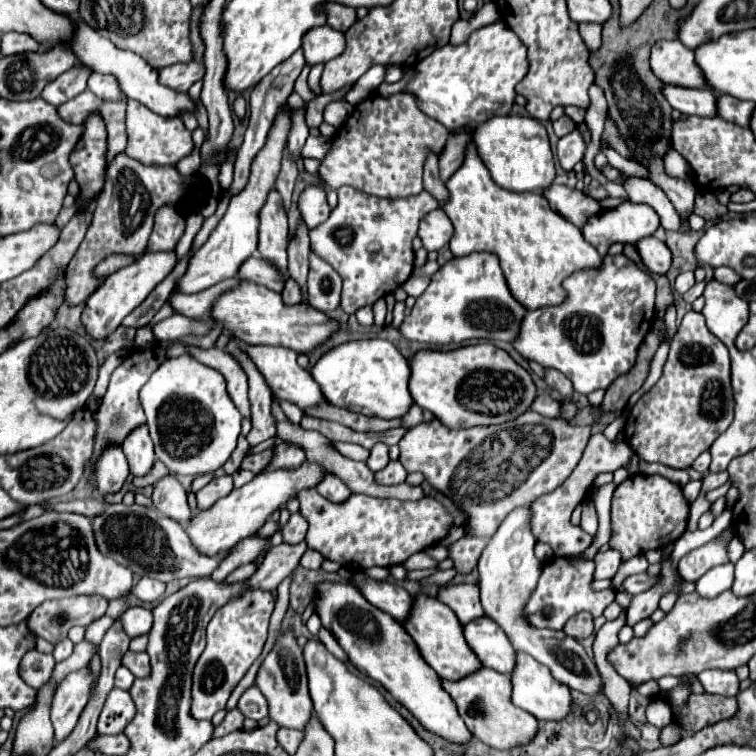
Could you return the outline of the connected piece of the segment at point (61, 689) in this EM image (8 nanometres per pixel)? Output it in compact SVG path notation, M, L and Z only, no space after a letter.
M84 668L80 672L72 672L56 690L52 700L52 726L54 726L54 740L66 740L72 734L88 698L90 698L92 676L90 670Z

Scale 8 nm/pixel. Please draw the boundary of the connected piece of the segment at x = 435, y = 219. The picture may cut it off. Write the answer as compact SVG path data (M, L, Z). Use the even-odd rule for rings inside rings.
M436 208L420 220L418 236L426 250L440 250L444 244L448 244L448 240L452 238L452 232L454 228L450 218L444 214L444 210Z

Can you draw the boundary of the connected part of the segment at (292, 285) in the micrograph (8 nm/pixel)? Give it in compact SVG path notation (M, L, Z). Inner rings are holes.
M288 278L286 284L284 284L284 290L282 290L284 302L286 302L286 304L296 304L296 302L300 302L300 296L302 296L300 284L296 284L296 280Z

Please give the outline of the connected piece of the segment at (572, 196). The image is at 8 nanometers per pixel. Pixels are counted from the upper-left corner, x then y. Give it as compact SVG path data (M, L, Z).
M552 184L542 194L548 198L552 210L556 210L558 214L562 214L566 220L570 220L578 228L584 228L584 224L588 222L588 218L598 216L600 210L602 210L600 204L598 204L598 200L582 194L580 190L568 188L568 186Z

